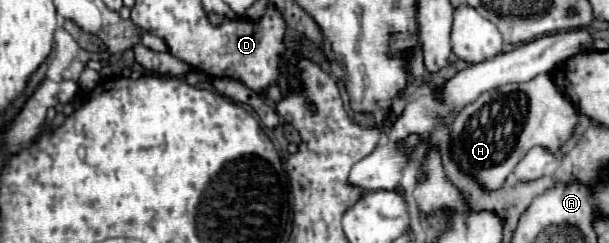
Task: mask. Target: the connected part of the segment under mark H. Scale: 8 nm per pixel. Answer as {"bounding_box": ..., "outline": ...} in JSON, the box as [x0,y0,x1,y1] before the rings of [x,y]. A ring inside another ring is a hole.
{"bounding_box":[450,74,578,192],"outline":[[[540,74],[524,84],[506,84],[490,90],[456,114],[450,128],[450,152],[458,168],[472,176],[482,190],[492,192],[506,184],[516,164],[534,146],[558,152],[572,136],[578,110],[554,84],[552,74]]]}

